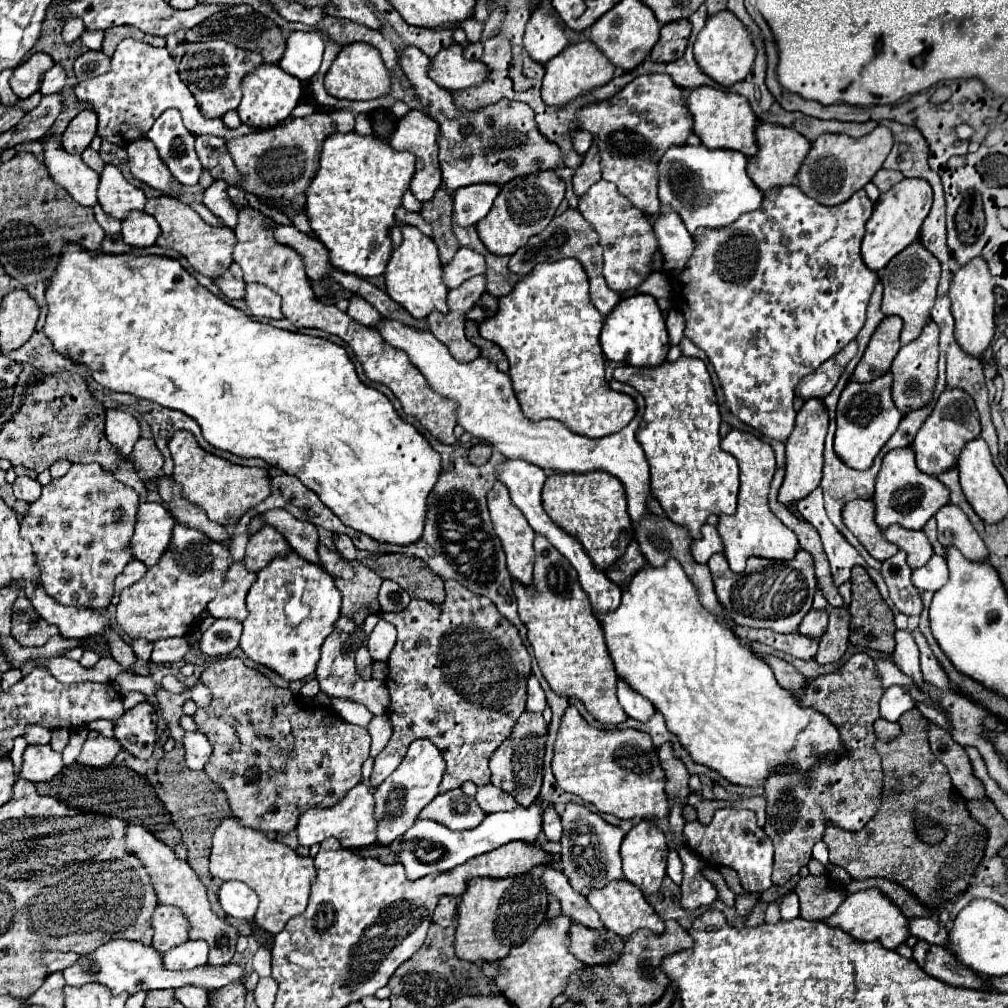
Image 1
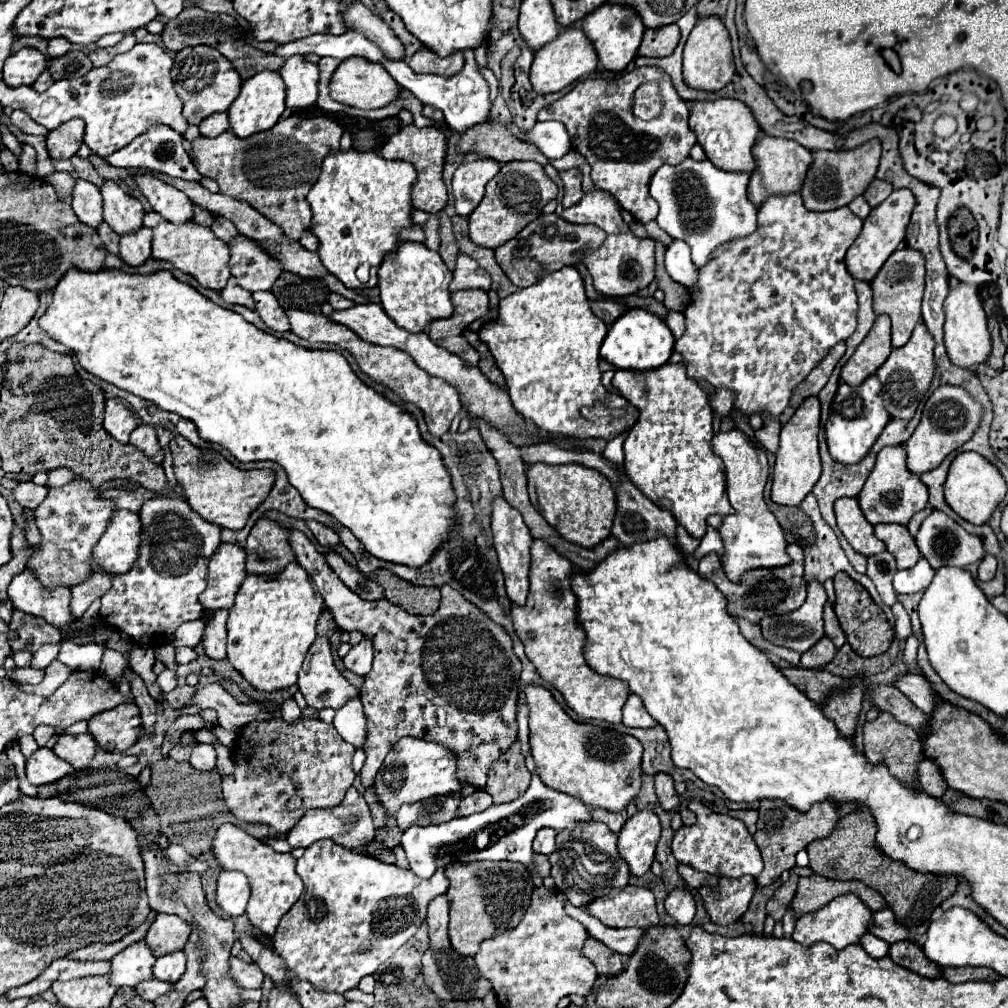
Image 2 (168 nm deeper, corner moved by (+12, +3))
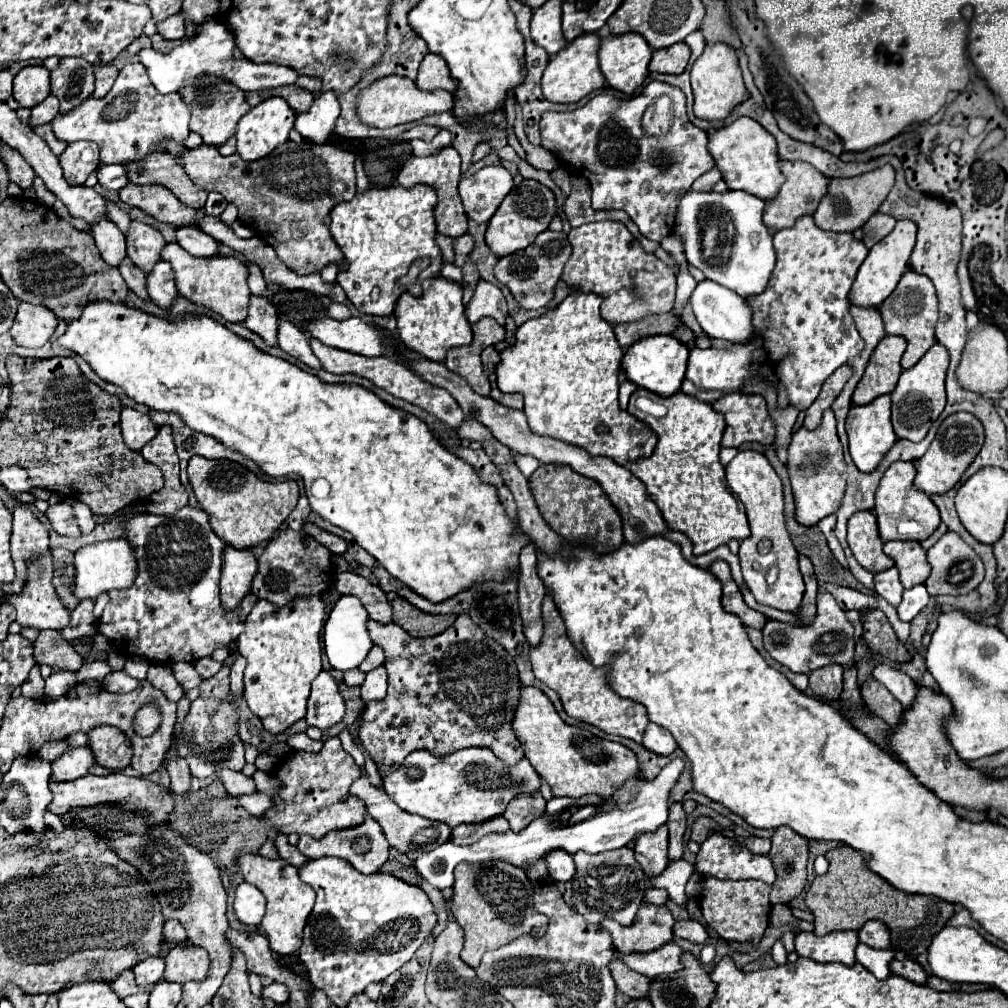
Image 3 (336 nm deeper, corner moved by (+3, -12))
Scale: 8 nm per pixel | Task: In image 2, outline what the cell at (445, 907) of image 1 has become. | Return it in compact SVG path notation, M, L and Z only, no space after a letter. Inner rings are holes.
M440 895L430 903L426 923L428 923L428 933L430 933L430 947L422 957L422 977L428 985L428 989L432 989L440 999L446 999L446 1001L450 1001L450 999L456 999L456 1001L484 999L492 991L492 983L480 975L472 957L458 955L450 945L450 939L448 939L448 899L446 899L446 895Z

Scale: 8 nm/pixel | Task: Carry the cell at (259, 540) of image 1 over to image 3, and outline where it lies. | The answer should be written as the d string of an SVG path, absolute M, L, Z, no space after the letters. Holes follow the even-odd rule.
M281 530L259 556L259 570L253 578L251 592L257 598L265 598L277 606L285 606L297 596L321 594L333 582L333 568L329 558L331 558L329 550L315 542L309 534ZM295 568L303 568L303 574L295 574Z

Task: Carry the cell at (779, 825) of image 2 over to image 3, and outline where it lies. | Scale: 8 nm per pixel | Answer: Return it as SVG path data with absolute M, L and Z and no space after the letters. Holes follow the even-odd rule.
M777 828L771 842L773 846L769 858L773 860L777 880L773 882L769 898L773 904L789 904L807 884L805 866L809 858L809 840L791 828Z

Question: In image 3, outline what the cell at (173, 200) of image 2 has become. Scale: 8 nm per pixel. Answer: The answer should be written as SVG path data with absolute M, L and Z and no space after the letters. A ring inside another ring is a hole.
M195 224L179 226L179 228L175 228L175 232L177 232L177 244L181 248L185 248L189 254L199 256L199 258L211 258L217 254L217 242L213 238L209 238Z

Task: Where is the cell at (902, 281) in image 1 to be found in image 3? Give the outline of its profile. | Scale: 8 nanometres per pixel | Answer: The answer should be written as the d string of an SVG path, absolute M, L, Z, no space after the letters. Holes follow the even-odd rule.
M909 270L901 276L897 288L893 290L893 296L885 300L879 308L883 322L885 322L885 332L887 334L899 334L907 340L907 350L903 354L901 366L907 370L915 366L921 356L935 344L935 324L937 324L937 294L933 288L933 282L915 270Z

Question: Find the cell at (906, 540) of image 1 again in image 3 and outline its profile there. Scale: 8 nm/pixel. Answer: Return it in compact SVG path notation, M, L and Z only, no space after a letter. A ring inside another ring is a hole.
M893 540L885 542L885 554L895 560L895 566L901 574L901 584L911 588L927 580L931 572L931 564L927 562L927 554L919 542L913 540Z

